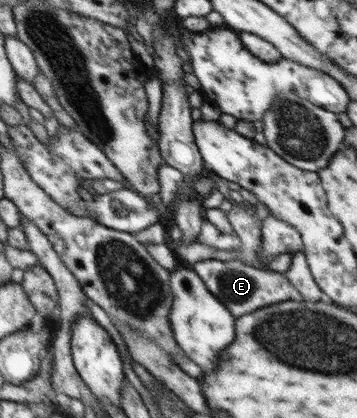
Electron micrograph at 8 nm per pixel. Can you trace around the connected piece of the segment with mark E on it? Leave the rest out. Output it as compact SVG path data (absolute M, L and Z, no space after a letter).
M217 259L201 260L201 262L196 262L189 267L204 281L216 299L220 300L235 317L250 314L272 304L290 301L292 294L294 294L295 286L286 280L284 273L272 271L269 268L253 268L240 261L221 262Z

